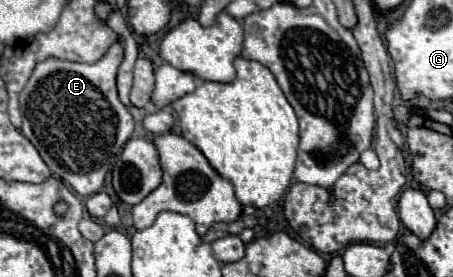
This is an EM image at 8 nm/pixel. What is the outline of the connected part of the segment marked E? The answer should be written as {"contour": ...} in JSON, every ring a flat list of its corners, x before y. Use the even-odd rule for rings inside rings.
{"contour":[[114,43,108,49,106,57,102,57,94,65,46,59,36,65,26,87,20,91,20,111,24,117,20,127,22,135,30,139,30,143,38,149,48,169,82,197,90,197,100,191,108,169,114,165,118,153,122,151,124,143,130,139,134,131,134,119,130,111,118,101,118,93,116,93,116,71,120,61,122,61,120,43]]}

